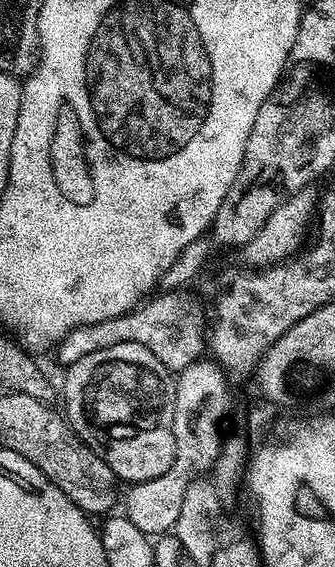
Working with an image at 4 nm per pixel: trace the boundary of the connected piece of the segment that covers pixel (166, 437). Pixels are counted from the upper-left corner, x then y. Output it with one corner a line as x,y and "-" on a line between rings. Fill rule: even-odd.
78,419
75,435
105,461
115,480
122,482
123,479
123,484
129,485
159,479
168,473
176,457
176,437
172,431
166,431
166,427
138,427
138,431
126,439
126,435
118,435
114,423
118,423
118,419
106,419
106,423
86,423
86,419
-
98,427
102,427
102,431
98,431
-
106,427
114,427
114,431
106,431

